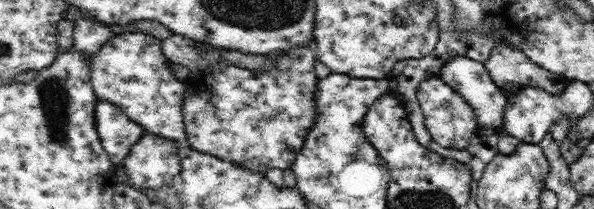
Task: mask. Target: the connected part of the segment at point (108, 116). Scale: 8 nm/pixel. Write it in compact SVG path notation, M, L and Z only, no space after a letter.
M99 99L95 104L95 127L101 145L115 167L123 163L131 146L145 130L142 125L131 121L119 106Z

